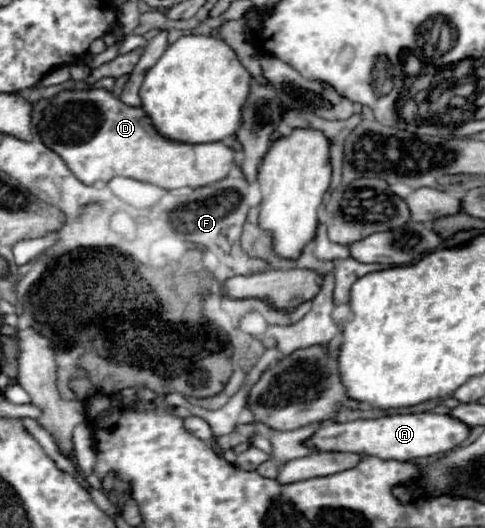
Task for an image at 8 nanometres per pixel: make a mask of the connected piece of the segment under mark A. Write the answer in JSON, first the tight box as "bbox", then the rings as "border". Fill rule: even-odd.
{"bbox":[304,414,468,460],"border":[[[388,414],[372,420],[352,420],[352,422],[324,422],[310,438],[304,440],[306,446],[318,452],[354,452],[368,454],[380,460],[416,460],[426,456],[436,456],[462,444],[468,436],[468,426],[448,414]]]}

